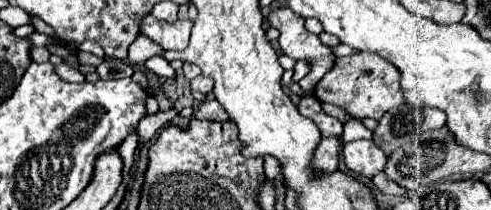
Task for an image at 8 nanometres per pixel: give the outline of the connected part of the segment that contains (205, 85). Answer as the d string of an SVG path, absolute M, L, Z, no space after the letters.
M197 76L195 80L191 80L191 90L199 90L199 92L203 92L203 94L211 94L213 82L211 82L211 78L207 78L207 76Z

